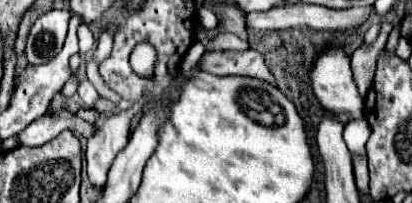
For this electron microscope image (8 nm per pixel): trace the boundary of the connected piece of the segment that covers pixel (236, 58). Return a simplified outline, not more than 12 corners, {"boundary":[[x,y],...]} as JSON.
{"boundary":[[209,52],[201,68],[215,76],[249,76],[277,86],[261,52]]}

